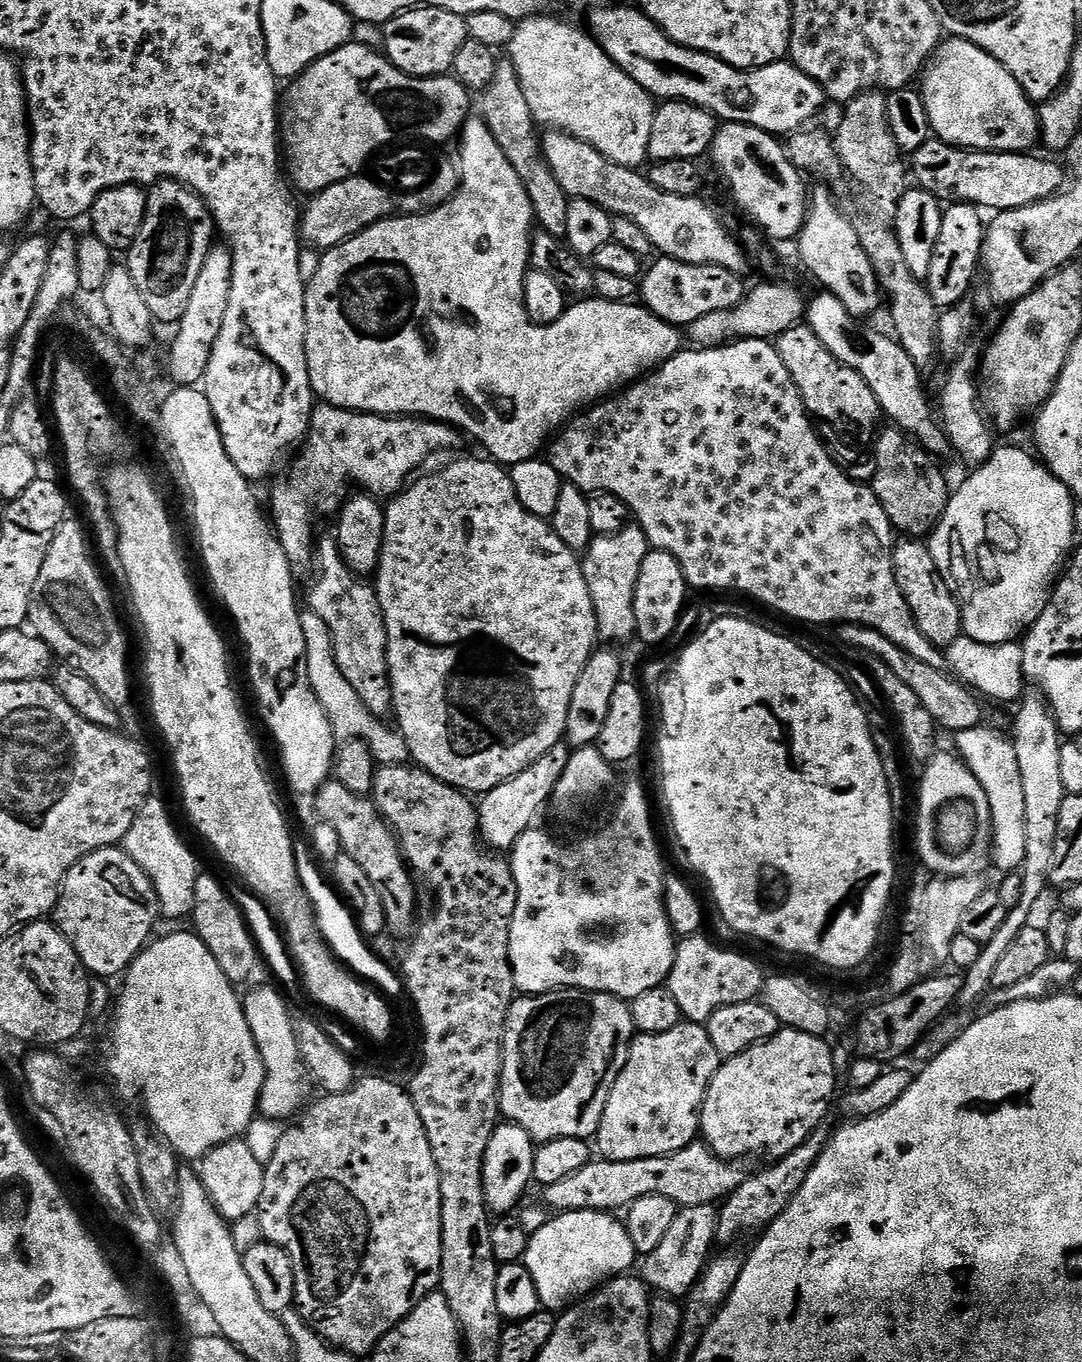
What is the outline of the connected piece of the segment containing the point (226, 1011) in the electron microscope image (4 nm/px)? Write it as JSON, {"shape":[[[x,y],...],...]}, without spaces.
{"shape":[[[191,931],[188,932],[176,932],[173,936],[162,937],[161,940],[153,939],[124,973],[122,977],[124,989],[118,992],[118,999],[110,1016],[112,1029],[108,1032],[108,1045],[104,1048],[104,1068],[108,1071],[109,1078],[116,1083],[118,1091],[129,1092],[132,1096],[141,1096],[144,1099],[145,1113],[143,1112],[143,1115],[150,1121],[153,1129],[167,1140],[177,1157],[185,1161],[188,1159],[198,1162],[210,1150],[231,1140],[241,1139],[244,1131],[250,1126],[250,1122],[257,1119],[260,1095],[264,1085],[264,1063],[258,1054],[258,1046],[250,1034],[250,1026],[246,1022],[244,1006],[237,989],[232,981],[226,978],[226,974],[222,974],[222,966],[218,966],[214,954],[210,954],[210,950],[200,941],[199,936]]]}

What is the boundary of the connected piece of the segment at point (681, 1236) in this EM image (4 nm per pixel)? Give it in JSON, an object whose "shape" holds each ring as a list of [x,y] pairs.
{"shape":[[[703,1204],[680,1208],[670,1226],[670,1231],[662,1237],[662,1243],[643,1257],[644,1273],[642,1279],[653,1293],[673,1298],[687,1297],[688,1291],[696,1285],[704,1265],[713,1255],[712,1244],[716,1239],[716,1204]]]}

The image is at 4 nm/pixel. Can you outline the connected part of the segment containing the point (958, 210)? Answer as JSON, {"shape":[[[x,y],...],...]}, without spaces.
{"shape":[[[949,203],[944,208],[942,214],[942,230],[938,230],[938,242],[934,242],[934,254],[930,257],[930,270],[926,277],[926,287],[928,294],[937,309],[947,310],[959,305],[960,300],[972,288],[972,279],[978,276],[980,263],[980,250],[984,244],[984,234],[986,231],[986,220],[983,220],[981,209],[974,204],[953,204]]]}

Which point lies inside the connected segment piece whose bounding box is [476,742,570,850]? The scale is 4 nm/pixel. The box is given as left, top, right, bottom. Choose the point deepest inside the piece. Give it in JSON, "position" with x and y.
{"position":[504,813]}

